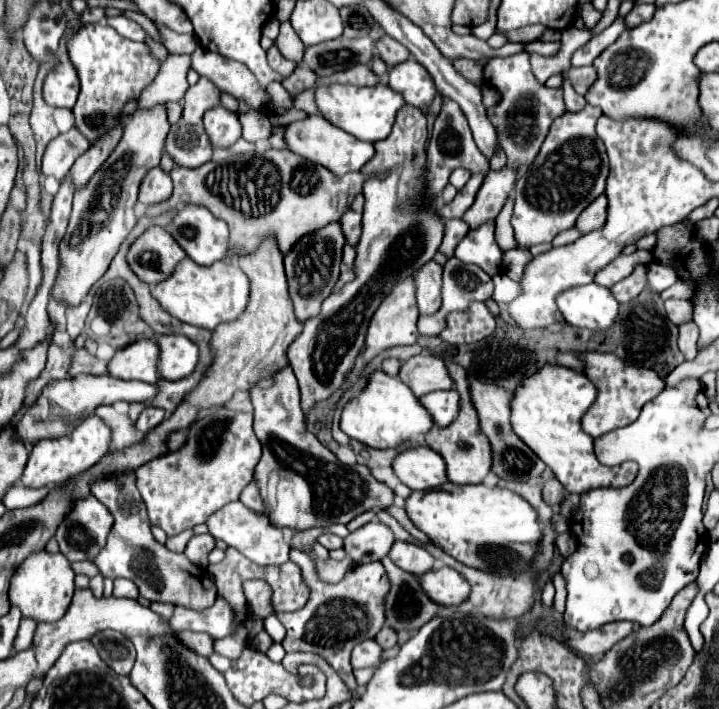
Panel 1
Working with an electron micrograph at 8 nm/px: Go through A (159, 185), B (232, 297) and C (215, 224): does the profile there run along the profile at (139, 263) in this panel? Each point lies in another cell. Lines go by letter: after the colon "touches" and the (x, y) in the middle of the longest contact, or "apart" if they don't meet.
A: apart
B: touches (171, 273)
C: touches (176, 242)

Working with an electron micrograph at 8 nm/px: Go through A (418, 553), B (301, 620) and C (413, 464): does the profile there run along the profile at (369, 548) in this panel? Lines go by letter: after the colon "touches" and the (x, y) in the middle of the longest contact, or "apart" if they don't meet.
A: touches (390, 548)
B: touches (367, 562)
C: apart

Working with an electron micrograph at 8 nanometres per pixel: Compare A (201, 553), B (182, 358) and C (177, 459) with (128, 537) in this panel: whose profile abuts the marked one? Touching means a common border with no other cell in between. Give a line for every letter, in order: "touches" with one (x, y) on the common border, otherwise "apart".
A: touches (192, 562)
B: apart
C: touches (141, 498)

